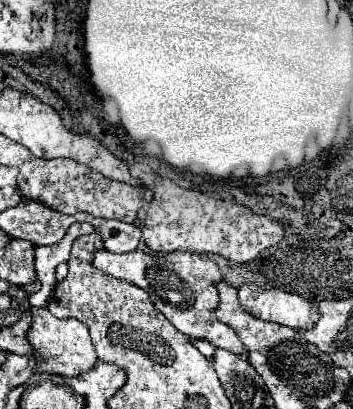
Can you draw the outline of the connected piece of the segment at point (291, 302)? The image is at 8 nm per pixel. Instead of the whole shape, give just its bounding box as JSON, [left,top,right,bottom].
[238,283,318,329]

